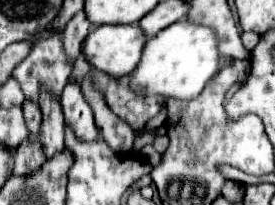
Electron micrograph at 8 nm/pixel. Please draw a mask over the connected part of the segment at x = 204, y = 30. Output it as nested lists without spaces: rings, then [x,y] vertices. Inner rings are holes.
[[[176,21],[170,27],[162,29],[158,35],[150,37],[142,49],[142,59],[138,67],[130,75],[130,87],[142,95],[160,95],[164,99],[194,99],[198,93],[202,93],[204,85],[216,75],[218,71],[218,41],[214,39],[214,31],[208,27],[198,27],[194,23]]]

